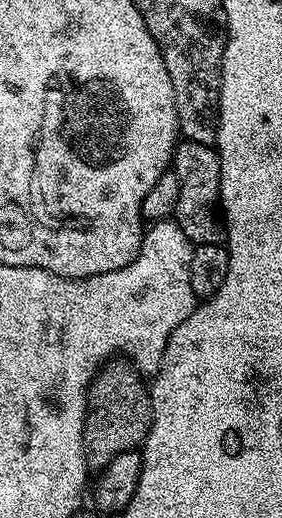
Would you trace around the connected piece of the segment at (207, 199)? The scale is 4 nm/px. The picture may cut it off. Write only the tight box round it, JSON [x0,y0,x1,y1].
[170,141,226,245]

